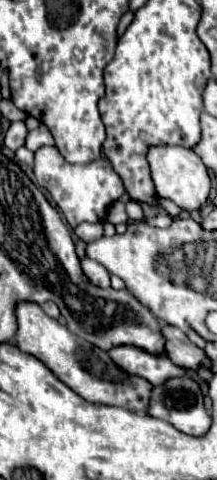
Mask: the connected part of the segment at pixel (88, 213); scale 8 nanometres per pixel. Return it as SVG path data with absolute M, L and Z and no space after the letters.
M41 147L35 151L33 171L35 171L37 183L43 189L47 189L47 193L63 211L63 217L71 227L77 227L83 221L89 221L89 223L105 221L107 207L125 193L119 175L113 171L113 167L105 157L99 157L87 165L73 165L63 159L57 147Z

